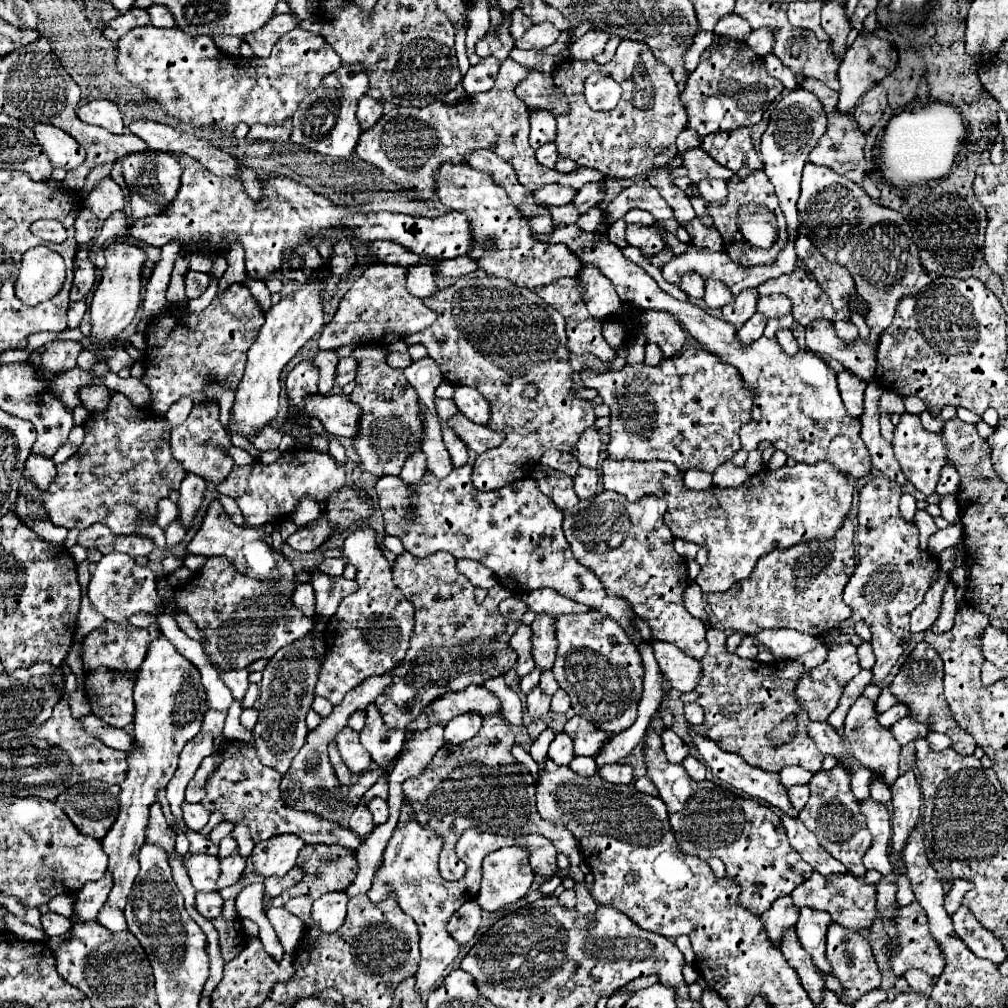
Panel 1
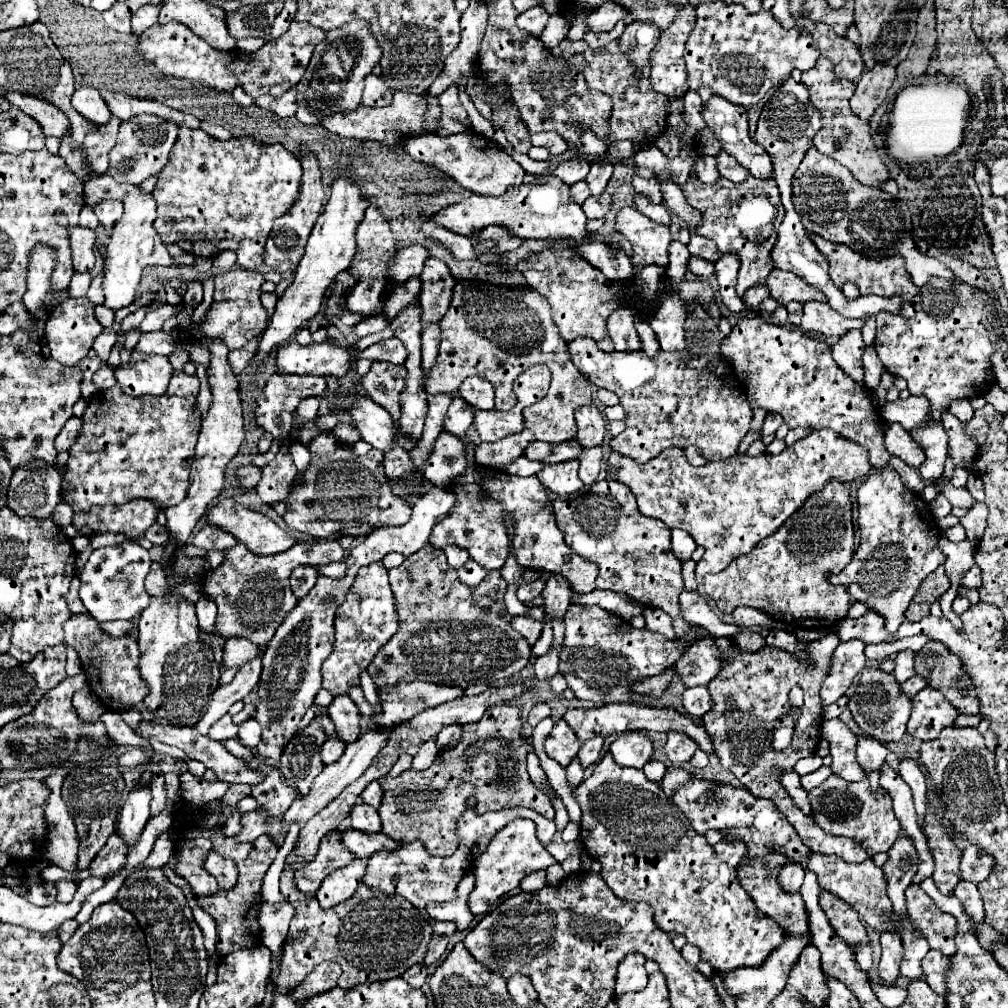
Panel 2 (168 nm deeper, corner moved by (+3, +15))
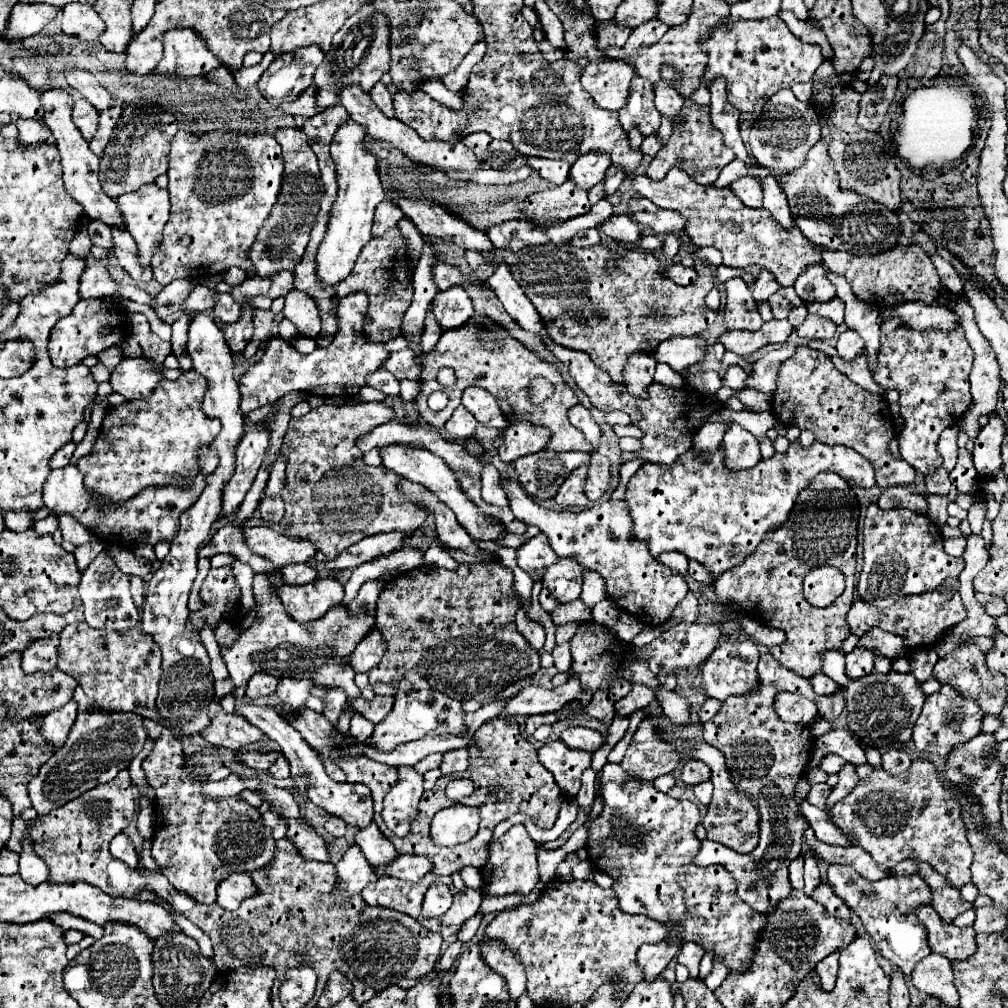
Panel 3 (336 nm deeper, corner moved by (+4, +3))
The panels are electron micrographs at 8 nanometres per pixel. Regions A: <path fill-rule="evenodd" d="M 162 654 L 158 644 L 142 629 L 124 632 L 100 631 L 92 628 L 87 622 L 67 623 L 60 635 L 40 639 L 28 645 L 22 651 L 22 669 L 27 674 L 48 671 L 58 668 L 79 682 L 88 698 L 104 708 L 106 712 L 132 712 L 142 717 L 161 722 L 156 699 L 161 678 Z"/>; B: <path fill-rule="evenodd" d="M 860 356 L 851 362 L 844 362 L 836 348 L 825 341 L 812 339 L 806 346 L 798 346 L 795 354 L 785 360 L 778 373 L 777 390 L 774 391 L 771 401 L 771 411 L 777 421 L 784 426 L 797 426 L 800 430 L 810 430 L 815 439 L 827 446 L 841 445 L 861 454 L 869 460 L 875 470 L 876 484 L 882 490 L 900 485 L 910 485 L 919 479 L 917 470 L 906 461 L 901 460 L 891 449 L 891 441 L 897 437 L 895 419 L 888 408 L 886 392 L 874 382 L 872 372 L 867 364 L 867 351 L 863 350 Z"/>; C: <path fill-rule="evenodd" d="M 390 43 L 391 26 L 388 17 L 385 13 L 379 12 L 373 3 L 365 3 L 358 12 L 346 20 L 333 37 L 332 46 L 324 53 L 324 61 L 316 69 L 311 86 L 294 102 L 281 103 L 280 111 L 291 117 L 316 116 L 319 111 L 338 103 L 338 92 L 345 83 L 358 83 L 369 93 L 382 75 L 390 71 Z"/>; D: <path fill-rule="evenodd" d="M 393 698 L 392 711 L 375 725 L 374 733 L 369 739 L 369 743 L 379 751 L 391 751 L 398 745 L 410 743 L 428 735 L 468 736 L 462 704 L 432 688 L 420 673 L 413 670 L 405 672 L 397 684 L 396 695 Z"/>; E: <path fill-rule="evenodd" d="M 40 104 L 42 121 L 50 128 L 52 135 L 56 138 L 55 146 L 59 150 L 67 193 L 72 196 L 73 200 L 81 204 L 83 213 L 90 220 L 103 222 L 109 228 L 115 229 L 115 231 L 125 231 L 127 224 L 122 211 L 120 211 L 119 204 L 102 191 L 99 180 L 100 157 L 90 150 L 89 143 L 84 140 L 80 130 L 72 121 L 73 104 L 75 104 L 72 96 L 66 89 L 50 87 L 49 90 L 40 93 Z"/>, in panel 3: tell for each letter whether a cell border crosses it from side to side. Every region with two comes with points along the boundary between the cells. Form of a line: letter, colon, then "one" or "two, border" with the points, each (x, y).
A: two, border (59, 635), (57, 651), (57, 666)
B: two, border (807, 345), (825, 353), (834, 366), (852, 381), (869, 391), (879, 393), (885, 397)
C: two, border (313, 83), (318, 89), (317, 102), (319, 110)
D: one
E: one

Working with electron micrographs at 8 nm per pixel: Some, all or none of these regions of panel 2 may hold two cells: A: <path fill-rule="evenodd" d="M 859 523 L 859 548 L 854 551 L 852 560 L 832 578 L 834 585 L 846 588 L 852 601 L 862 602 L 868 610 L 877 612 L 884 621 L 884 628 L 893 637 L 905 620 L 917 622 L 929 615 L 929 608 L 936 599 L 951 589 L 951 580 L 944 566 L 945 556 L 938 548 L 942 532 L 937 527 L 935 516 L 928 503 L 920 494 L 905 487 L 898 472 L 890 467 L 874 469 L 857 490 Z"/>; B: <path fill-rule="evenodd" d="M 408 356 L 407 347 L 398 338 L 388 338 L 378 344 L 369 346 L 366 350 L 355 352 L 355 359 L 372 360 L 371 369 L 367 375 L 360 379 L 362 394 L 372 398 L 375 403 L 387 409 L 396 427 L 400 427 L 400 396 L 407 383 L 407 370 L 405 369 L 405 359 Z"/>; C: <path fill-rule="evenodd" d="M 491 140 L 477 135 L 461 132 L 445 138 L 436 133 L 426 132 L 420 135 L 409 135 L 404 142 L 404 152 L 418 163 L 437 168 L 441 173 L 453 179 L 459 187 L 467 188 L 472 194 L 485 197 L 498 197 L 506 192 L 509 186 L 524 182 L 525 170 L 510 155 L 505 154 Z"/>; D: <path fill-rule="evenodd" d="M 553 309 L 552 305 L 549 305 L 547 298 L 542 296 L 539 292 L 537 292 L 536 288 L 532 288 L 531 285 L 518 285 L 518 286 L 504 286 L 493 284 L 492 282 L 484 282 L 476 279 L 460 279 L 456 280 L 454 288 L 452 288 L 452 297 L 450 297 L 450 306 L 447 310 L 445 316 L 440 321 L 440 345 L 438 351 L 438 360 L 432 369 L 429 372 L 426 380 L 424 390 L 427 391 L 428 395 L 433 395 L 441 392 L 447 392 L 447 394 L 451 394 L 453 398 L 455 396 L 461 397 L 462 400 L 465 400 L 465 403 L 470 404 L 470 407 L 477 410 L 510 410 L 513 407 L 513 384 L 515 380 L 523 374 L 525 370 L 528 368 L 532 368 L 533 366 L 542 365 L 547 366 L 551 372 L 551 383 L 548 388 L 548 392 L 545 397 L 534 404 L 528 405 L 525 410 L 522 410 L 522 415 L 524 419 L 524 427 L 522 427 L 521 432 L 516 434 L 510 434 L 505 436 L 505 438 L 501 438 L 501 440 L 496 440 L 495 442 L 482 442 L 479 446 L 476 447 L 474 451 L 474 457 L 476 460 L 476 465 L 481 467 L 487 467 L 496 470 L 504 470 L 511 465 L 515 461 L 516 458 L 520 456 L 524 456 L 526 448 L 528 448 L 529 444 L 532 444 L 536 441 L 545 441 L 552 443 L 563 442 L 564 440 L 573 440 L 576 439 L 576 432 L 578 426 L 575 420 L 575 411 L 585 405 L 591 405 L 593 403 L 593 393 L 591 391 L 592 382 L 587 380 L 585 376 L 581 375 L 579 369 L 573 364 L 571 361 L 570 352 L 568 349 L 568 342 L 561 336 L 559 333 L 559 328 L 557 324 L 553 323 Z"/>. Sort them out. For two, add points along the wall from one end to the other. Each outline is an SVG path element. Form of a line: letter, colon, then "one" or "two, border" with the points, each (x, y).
A: two, border (941, 565), (936, 567), (916, 589), (904, 612), (906, 618)
B: two, border (372, 361), (384, 360), (403, 364)
C: one
D: two, border (457, 395), (458, 386), (467, 377), (483, 377), (493, 388), (494, 408)

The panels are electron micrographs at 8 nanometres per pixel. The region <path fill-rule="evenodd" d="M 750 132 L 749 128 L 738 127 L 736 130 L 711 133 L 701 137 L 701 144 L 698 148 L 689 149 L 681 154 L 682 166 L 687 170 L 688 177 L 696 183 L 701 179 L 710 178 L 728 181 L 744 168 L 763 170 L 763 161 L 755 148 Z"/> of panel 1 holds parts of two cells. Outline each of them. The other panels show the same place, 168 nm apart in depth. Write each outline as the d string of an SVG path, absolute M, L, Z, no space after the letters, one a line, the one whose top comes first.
M738 127L732 131L711 133L701 137L699 147L720 165L732 170L735 175L744 168L763 170L763 161L755 148L750 132L749 128Z
M701 147L689 149L689 151L682 153L681 157L683 158L682 166L687 170L687 175L692 182L697 183L701 179L710 178L728 181L736 176L732 170L712 159Z

